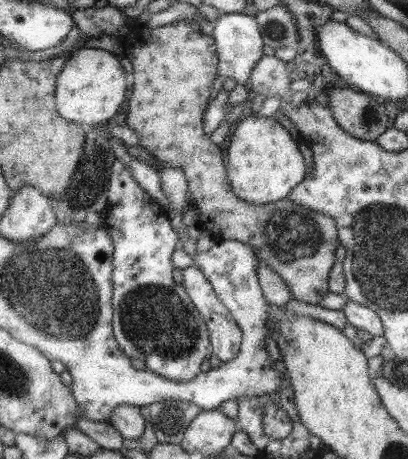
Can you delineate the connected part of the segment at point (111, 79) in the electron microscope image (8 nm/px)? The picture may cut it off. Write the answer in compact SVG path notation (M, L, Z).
M82 48L65 62L65 67L56 78L55 106L59 115L68 122L85 128L102 125L111 120L127 96L127 63L117 55L101 49Z

